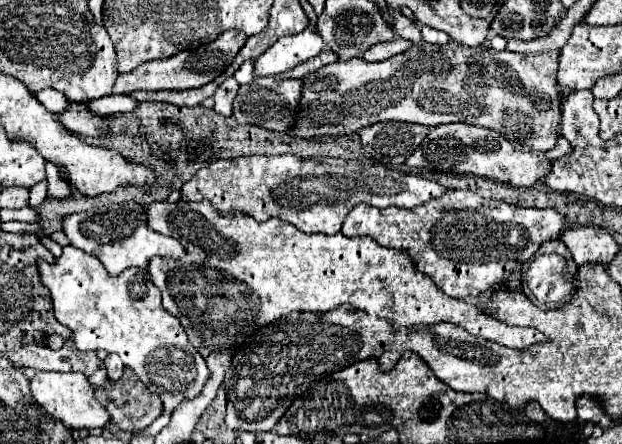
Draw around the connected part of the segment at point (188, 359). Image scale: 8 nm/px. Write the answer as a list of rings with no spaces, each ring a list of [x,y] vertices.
[[[68,245],[54,265],[40,259],[38,271],[50,291],[56,319],[74,333],[76,349],[118,353],[122,363],[130,367],[150,391],[160,395],[166,417],[178,403],[202,393],[210,369],[202,355],[188,343],[180,321],[162,307],[160,293],[146,269],[130,267],[118,277],[112,277],[96,257]]]

